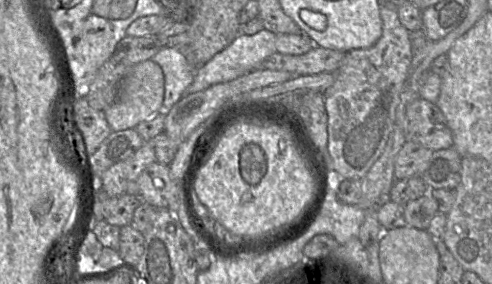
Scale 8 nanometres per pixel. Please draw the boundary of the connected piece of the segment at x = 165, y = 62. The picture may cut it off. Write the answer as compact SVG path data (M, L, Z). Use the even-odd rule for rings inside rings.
M163 47L151 60L162 68L164 74L163 111L167 114L193 83L195 69L188 63L182 48Z

